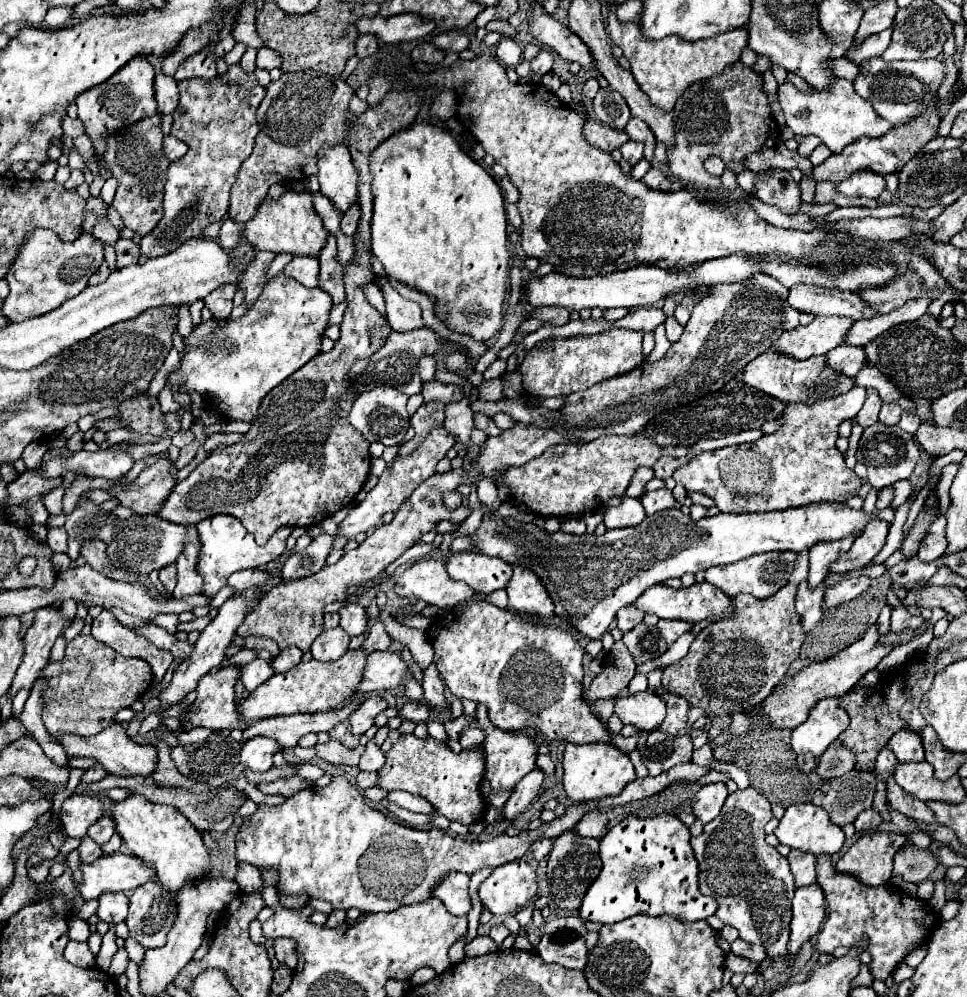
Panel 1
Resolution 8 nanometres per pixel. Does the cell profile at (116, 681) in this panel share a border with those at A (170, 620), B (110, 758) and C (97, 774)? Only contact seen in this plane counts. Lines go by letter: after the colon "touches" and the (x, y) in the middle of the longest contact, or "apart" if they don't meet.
A: apart
B: touches (85, 736)
C: apart

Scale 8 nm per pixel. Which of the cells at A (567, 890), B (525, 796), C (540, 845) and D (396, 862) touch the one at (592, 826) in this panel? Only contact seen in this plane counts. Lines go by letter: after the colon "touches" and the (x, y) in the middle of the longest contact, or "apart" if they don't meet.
A: touches (585, 836)
B: apart
C: apart
D: touches (587, 812)

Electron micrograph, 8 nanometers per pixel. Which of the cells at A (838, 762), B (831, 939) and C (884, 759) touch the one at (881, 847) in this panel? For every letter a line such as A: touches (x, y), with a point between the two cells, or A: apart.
A: apart
B: touches (857, 878)
C: apart

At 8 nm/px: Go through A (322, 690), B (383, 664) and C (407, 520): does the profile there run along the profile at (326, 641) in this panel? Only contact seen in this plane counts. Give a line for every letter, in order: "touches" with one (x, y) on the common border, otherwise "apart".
A: touches (331, 660)
B: apart
C: touches (315, 639)

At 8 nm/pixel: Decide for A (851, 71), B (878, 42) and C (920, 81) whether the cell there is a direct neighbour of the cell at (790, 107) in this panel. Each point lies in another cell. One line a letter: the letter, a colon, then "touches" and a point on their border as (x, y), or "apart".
A: touches (845, 79)
B: apart
C: touches (872, 106)

